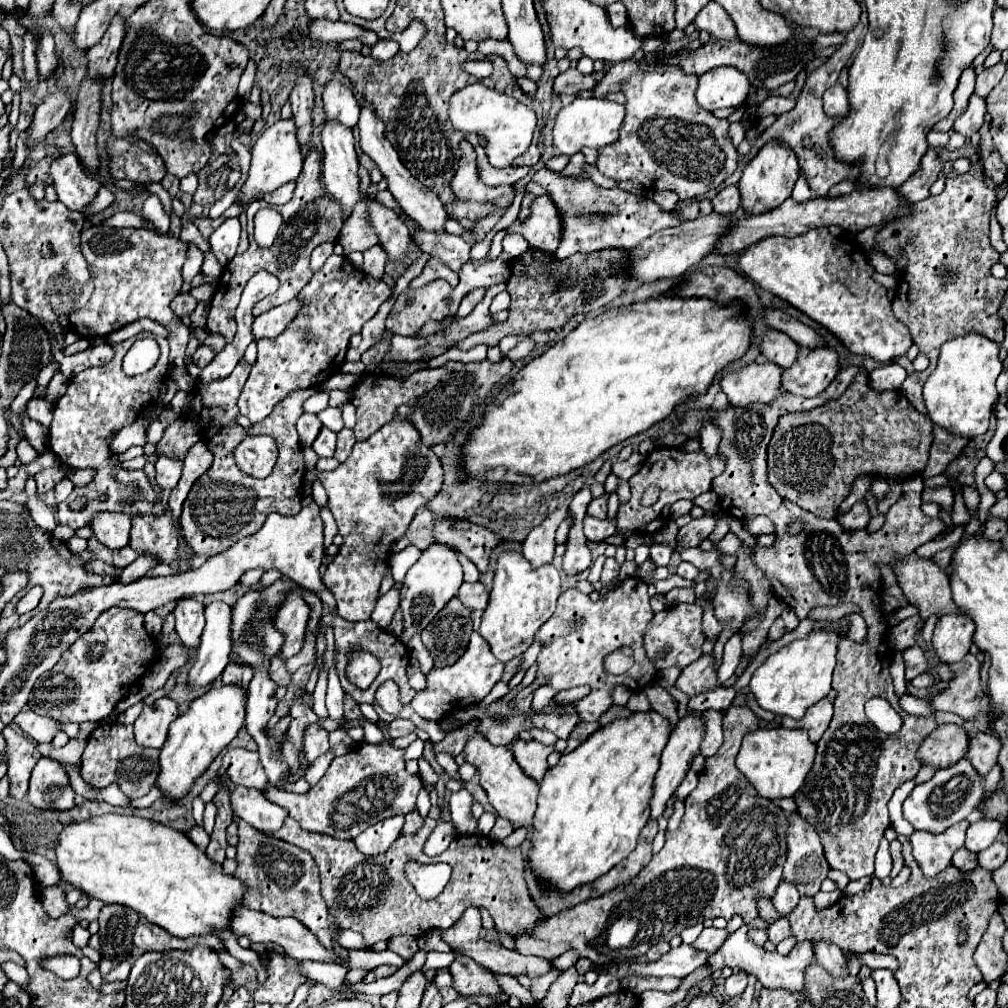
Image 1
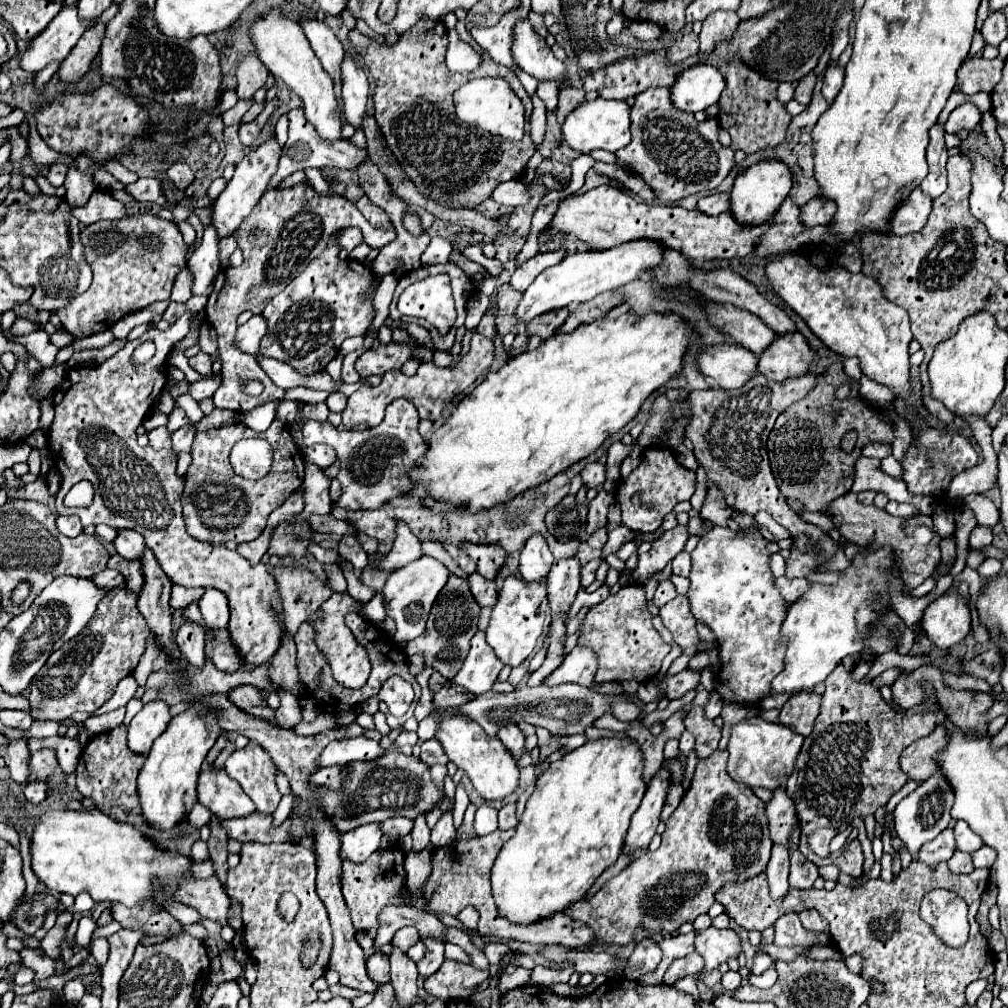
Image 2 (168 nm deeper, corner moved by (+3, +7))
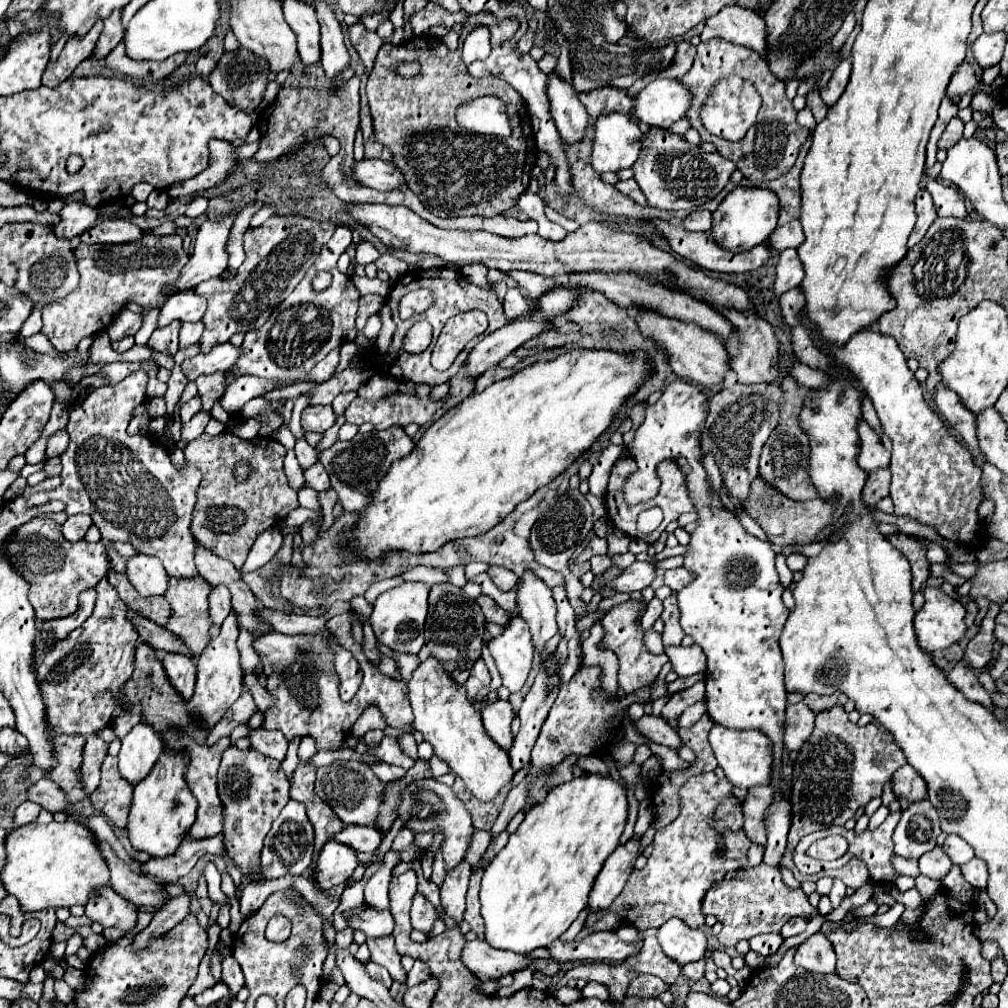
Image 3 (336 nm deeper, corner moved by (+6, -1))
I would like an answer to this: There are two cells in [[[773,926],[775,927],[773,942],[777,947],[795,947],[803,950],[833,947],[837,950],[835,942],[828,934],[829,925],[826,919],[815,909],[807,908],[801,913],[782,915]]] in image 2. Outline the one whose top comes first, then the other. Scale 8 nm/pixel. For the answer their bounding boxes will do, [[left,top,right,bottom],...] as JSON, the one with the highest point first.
[[797,908,829,932],[773,913,837,950]]

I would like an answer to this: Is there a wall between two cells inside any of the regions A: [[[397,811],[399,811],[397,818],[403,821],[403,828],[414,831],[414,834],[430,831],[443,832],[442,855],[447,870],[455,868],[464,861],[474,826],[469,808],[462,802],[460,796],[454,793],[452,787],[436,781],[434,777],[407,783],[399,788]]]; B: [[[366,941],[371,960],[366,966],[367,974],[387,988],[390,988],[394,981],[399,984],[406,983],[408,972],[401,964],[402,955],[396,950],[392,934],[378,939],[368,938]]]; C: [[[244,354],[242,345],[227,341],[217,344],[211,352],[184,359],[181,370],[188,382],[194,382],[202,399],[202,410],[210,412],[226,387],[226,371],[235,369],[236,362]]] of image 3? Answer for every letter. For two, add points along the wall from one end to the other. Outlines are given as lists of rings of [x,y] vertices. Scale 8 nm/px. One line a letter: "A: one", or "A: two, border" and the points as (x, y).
A: one
B: two, border (371, 962), (374, 961), (380, 964), (393, 982)
C: two, border (224, 372), (216, 370), (208, 374), (199, 374), (194, 379), (194, 382)

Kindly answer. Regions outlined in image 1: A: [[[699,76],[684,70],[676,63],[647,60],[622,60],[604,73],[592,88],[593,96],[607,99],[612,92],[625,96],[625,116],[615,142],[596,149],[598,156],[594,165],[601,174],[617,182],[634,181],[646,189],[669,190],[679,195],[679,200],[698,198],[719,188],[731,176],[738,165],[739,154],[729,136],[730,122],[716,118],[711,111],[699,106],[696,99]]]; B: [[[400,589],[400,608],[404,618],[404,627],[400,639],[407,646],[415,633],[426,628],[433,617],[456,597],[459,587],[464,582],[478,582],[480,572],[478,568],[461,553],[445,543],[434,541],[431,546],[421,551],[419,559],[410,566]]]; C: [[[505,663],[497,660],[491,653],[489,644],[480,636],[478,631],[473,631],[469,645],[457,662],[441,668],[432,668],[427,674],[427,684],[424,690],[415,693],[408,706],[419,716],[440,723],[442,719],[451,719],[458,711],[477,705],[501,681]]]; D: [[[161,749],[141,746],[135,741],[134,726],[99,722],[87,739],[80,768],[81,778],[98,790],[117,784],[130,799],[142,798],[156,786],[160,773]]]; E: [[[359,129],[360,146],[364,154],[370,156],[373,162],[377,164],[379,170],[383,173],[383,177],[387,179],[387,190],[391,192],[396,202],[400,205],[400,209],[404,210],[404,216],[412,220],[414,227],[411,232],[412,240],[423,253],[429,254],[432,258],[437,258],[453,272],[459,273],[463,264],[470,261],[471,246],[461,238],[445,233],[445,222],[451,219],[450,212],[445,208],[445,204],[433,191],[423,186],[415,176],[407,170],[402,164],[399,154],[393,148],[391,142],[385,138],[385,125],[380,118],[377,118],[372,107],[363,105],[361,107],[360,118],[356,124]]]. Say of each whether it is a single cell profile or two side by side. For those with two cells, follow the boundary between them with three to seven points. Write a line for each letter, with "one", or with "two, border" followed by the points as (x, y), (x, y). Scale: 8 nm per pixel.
A: one
B: two, border (458, 553), (457, 559), (462, 569), (464, 581)
C: one
D: one
E: two, border (412, 221), (422, 229), (444, 233)

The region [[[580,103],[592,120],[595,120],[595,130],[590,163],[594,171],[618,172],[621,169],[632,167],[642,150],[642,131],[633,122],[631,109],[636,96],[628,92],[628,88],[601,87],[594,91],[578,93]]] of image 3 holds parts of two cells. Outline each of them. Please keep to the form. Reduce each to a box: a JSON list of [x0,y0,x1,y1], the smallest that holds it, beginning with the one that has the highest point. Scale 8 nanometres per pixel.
[[578,86,636,120],[590,112,642,172]]

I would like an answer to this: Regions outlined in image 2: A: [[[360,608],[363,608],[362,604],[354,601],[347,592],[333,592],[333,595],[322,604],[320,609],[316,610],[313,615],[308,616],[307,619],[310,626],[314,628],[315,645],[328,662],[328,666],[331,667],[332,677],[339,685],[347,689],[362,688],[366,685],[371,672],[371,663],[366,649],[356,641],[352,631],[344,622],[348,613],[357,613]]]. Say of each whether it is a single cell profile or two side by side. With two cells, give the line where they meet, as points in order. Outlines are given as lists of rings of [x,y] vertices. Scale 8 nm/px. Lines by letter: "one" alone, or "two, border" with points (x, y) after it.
A: one

